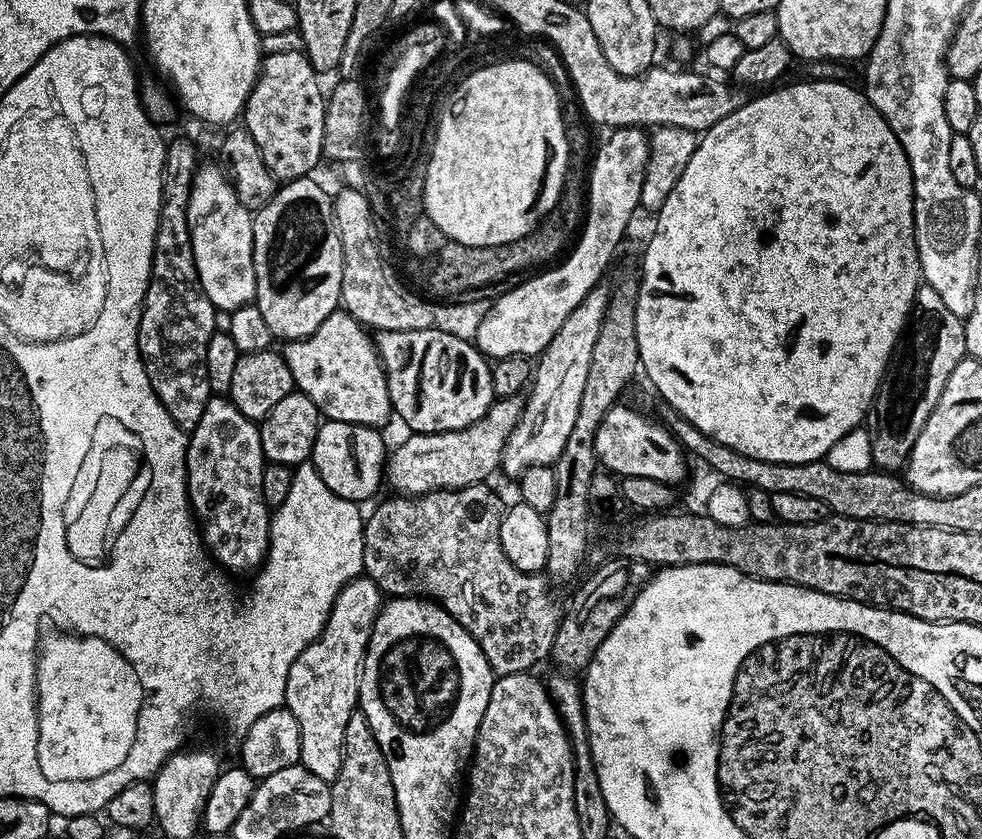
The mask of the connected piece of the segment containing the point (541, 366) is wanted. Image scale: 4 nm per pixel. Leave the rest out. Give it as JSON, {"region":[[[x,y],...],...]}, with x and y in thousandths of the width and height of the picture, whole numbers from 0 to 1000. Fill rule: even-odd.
{"region":[[[615,336],[601,346],[601,350],[589,360],[580,379],[568,389],[568,398],[564,398],[545,430],[540,466],[534,477],[534,491],[523,508],[509,547],[509,558],[515,566],[527,570],[544,555],[565,554],[568,541],[572,541],[572,532],[576,532],[576,522],[580,522],[580,513],[585,513],[585,502],[589,498],[601,427],[613,393],[613,379],[617,379],[620,352],[620,340]]]}

